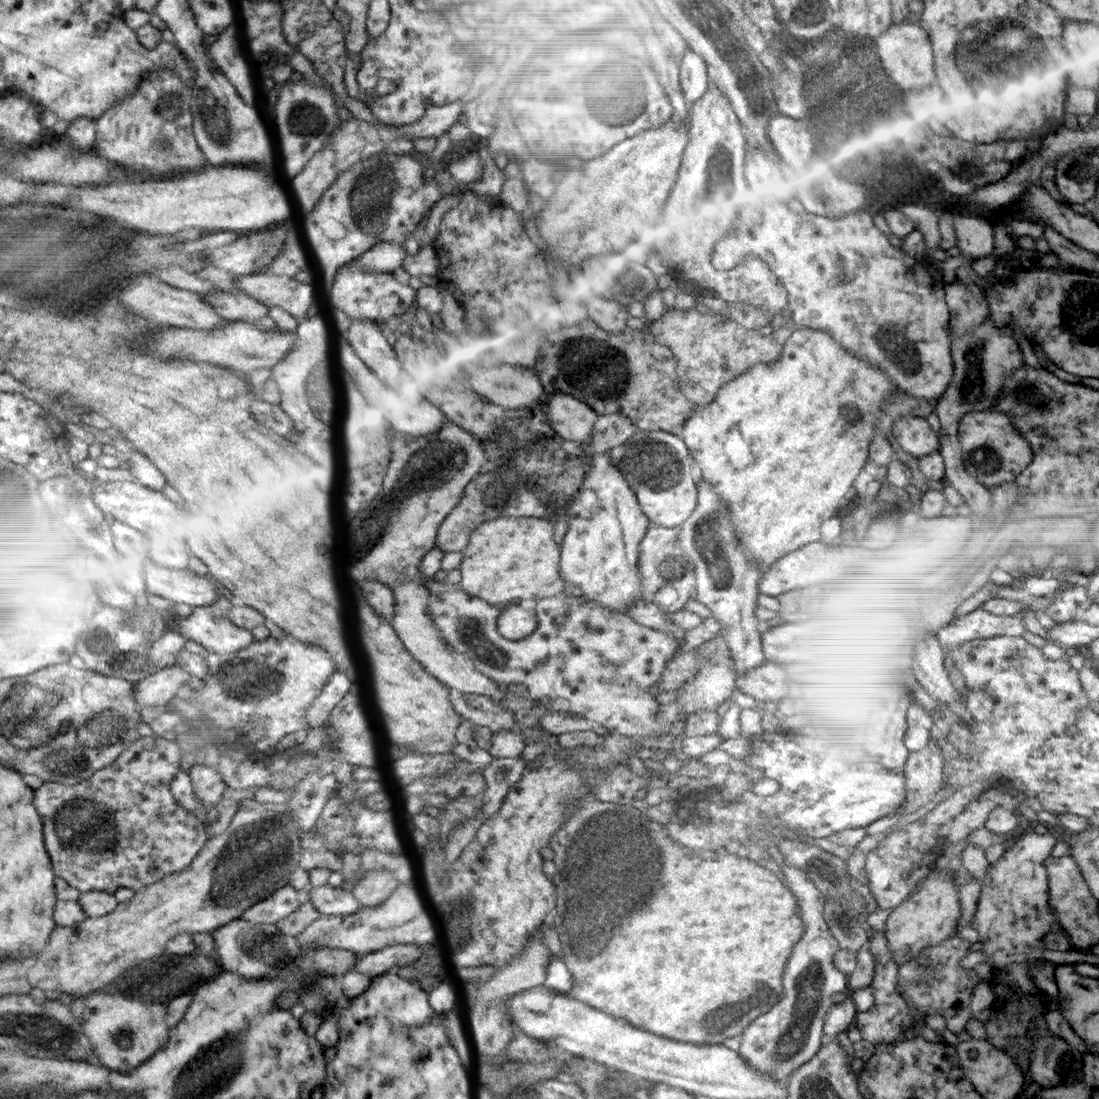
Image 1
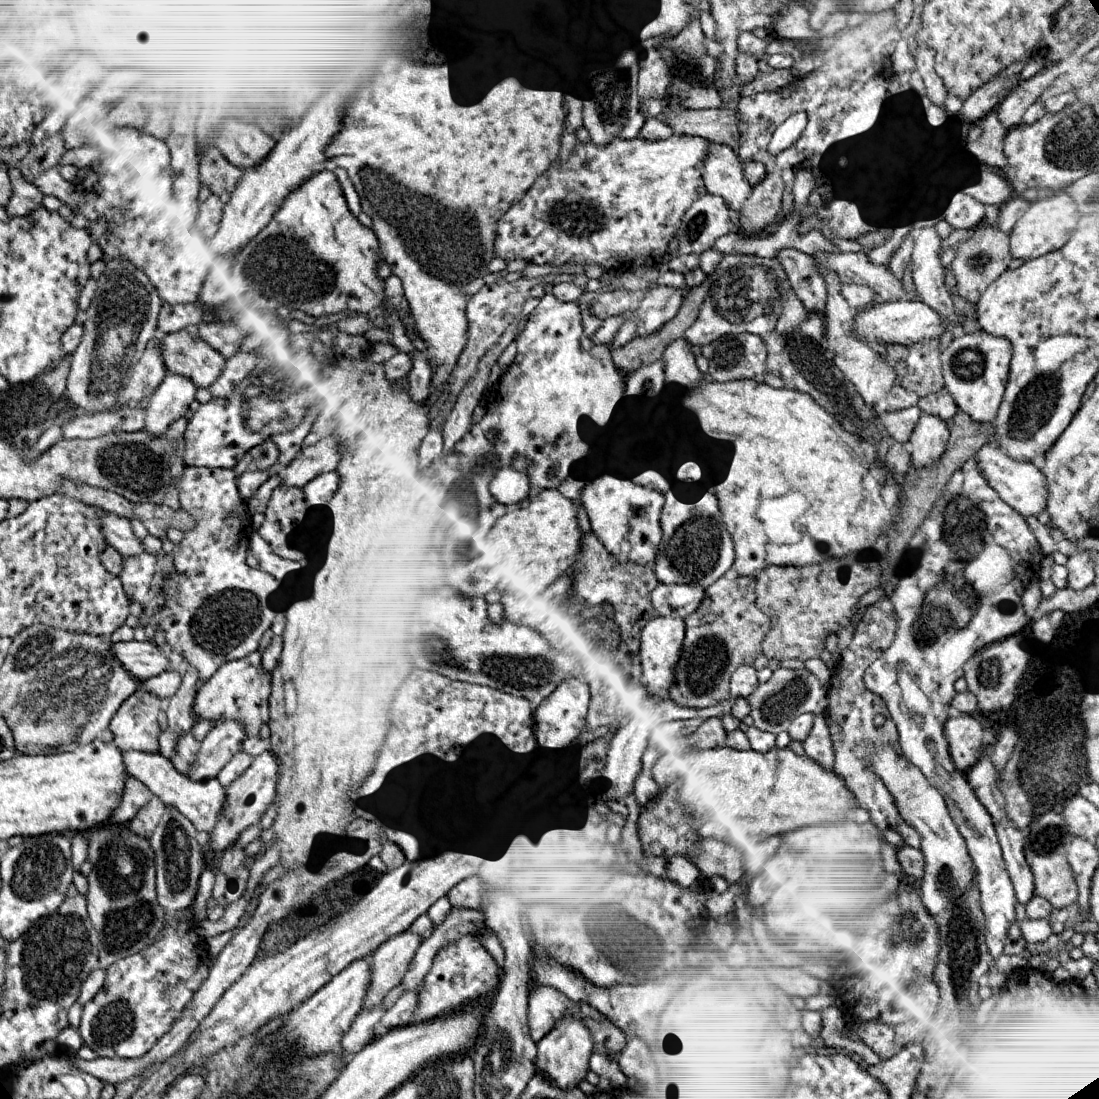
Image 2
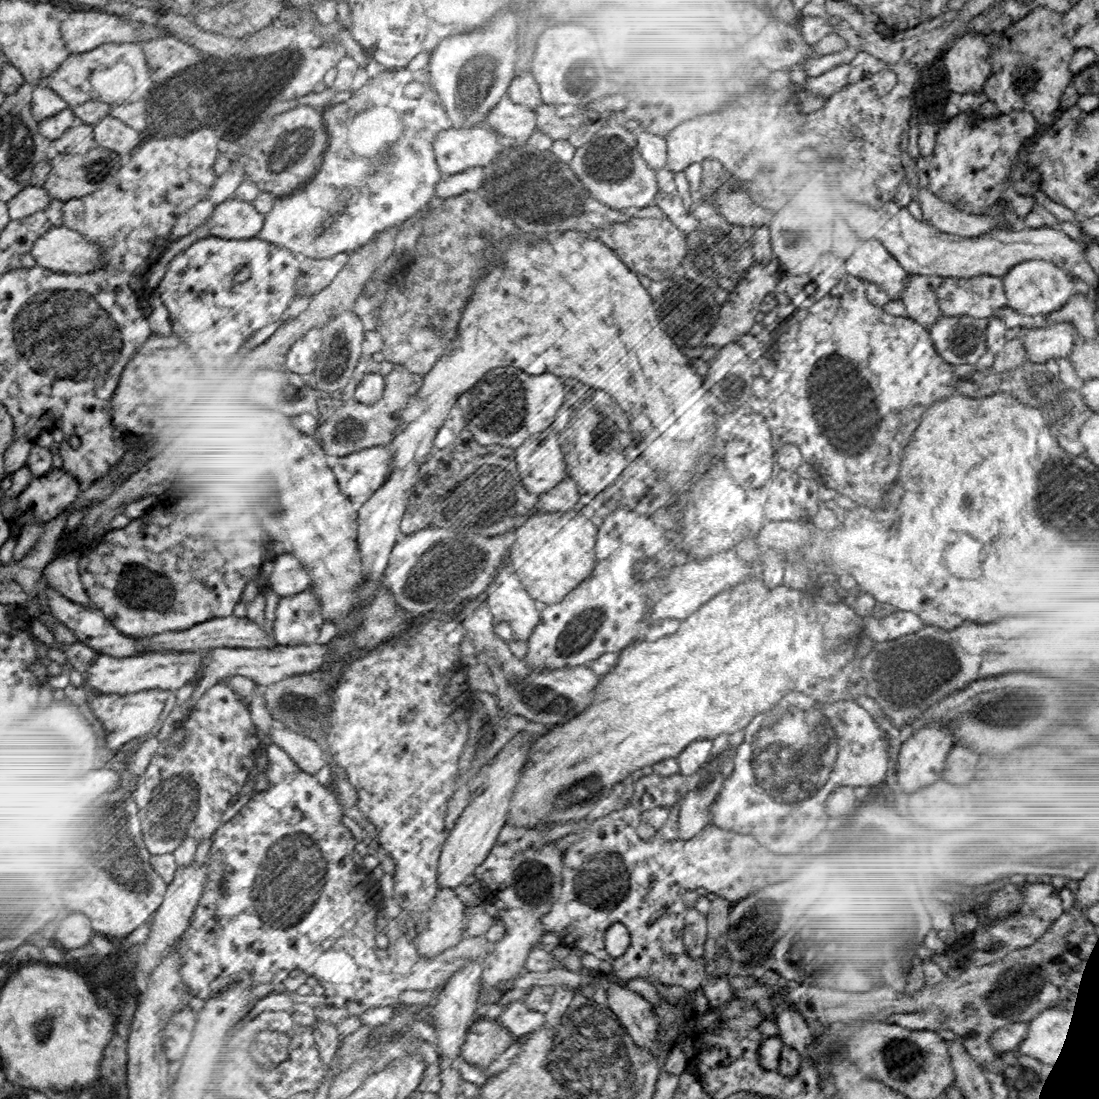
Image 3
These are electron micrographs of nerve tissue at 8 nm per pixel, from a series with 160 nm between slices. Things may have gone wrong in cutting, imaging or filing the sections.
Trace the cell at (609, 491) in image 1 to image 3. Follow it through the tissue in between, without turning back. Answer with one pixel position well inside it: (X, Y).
(541, 467)

